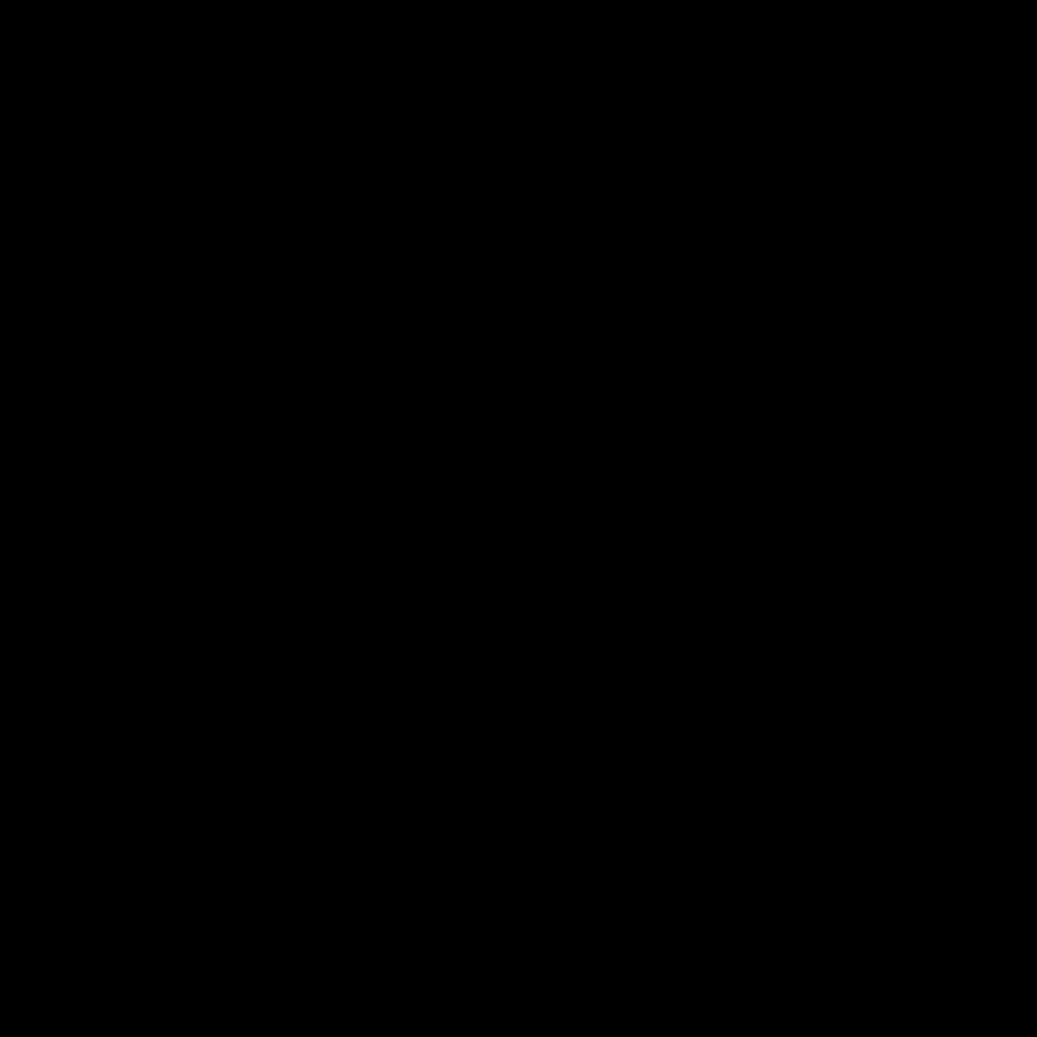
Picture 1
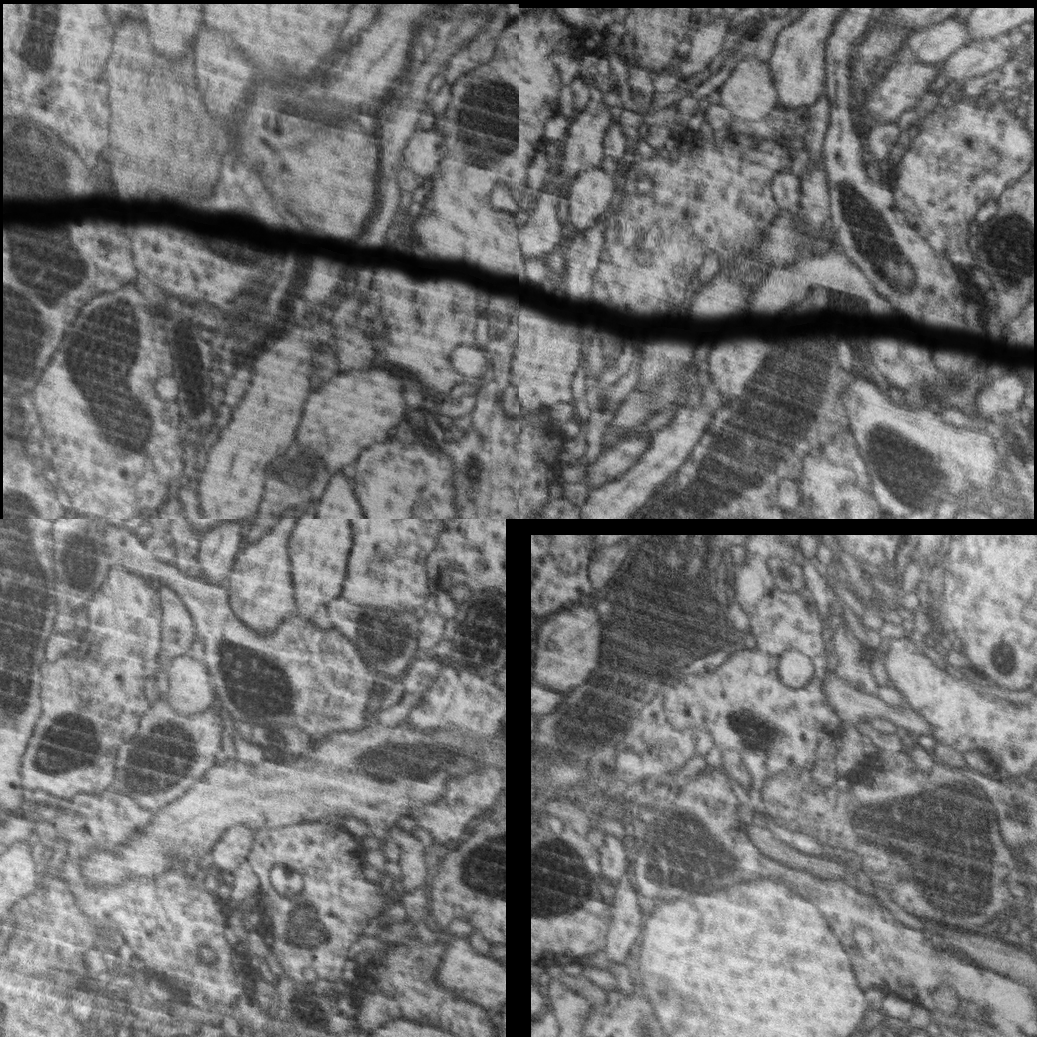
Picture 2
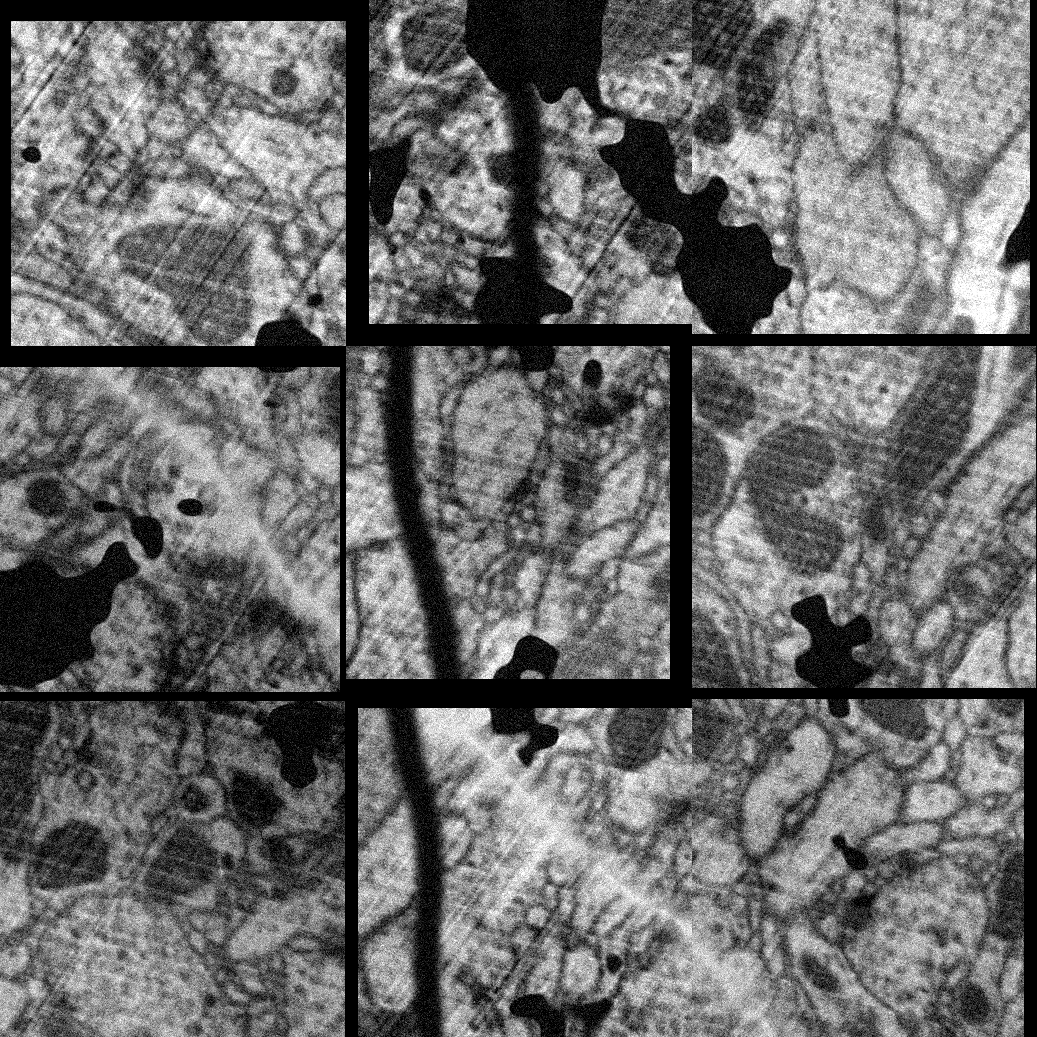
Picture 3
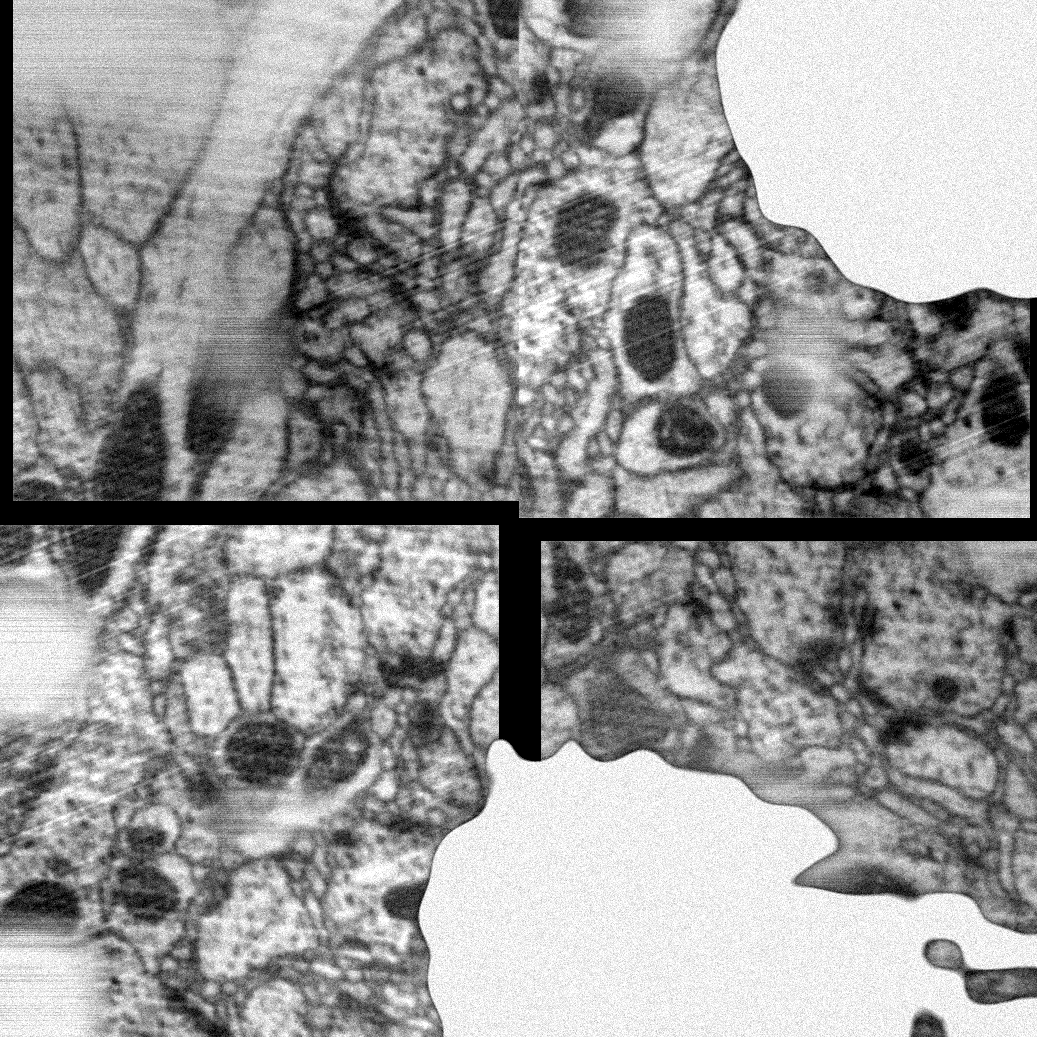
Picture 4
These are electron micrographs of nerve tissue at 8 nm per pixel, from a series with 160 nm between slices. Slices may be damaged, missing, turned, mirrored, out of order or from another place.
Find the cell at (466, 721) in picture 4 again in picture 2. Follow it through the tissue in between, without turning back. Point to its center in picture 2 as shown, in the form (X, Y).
(607, 507)

